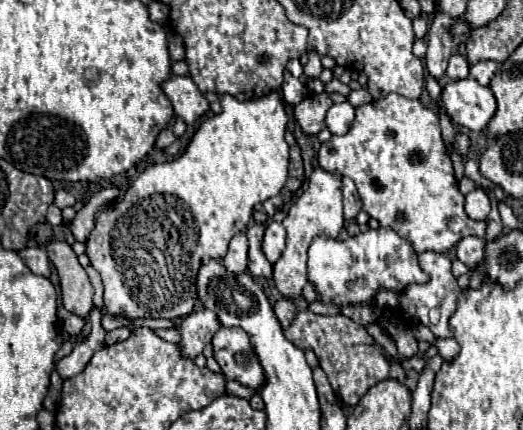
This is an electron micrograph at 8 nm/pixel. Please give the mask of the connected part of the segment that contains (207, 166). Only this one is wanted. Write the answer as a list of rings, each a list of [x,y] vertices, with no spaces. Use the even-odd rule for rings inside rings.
[[[272,91],[264,97],[258,97],[258,99],[250,99],[250,101],[244,101],[240,103],[238,99],[234,99],[232,95],[222,95],[222,113],[220,115],[212,115],[208,117],[200,127],[198,131],[194,133],[190,145],[186,147],[186,151],[170,161],[170,163],[156,163],[156,165],[150,165],[132,185],[130,189],[126,191],[124,199],[120,201],[114,201],[110,205],[110,209],[106,207],[98,219],[96,219],[96,227],[94,231],[90,233],[88,237],[88,243],[86,243],[86,255],[90,257],[90,263],[94,265],[94,269],[98,269],[98,273],[102,275],[102,283],[104,283],[104,307],[110,315],[114,317],[124,317],[124,319],[178,319],[178,317],[184,317],[184,315],[190,315],[194,305],[196,305],[196,275],[198,275],[198,269],[200,265],[208,263],[210,259],[224,259],[226,251],[228,251],[228,243],[234,235],[238,233],[244,233],[246,231],[246,225],[252,217],[252,209],[256,203],[262,203],[274,195],[278,195],[288,179],[288,143],[284,141],[284,131],[286,131],[286,123],[288,123],[288,115],[284,111],[284,105],[280,101],[280,93]],[[132,209],[142,209],[140,213],[130,213]]]

